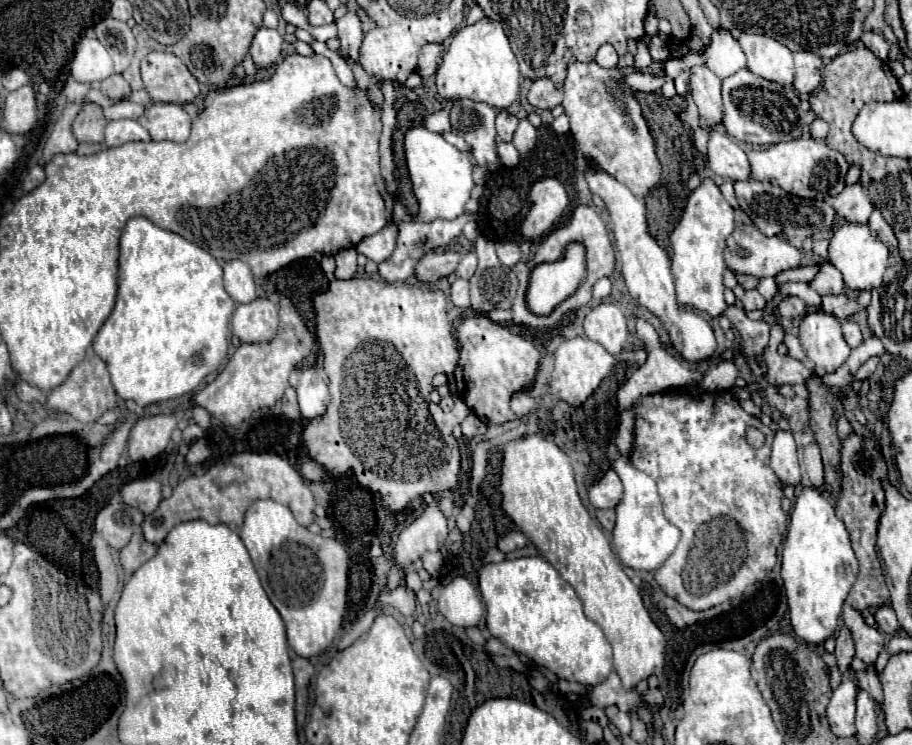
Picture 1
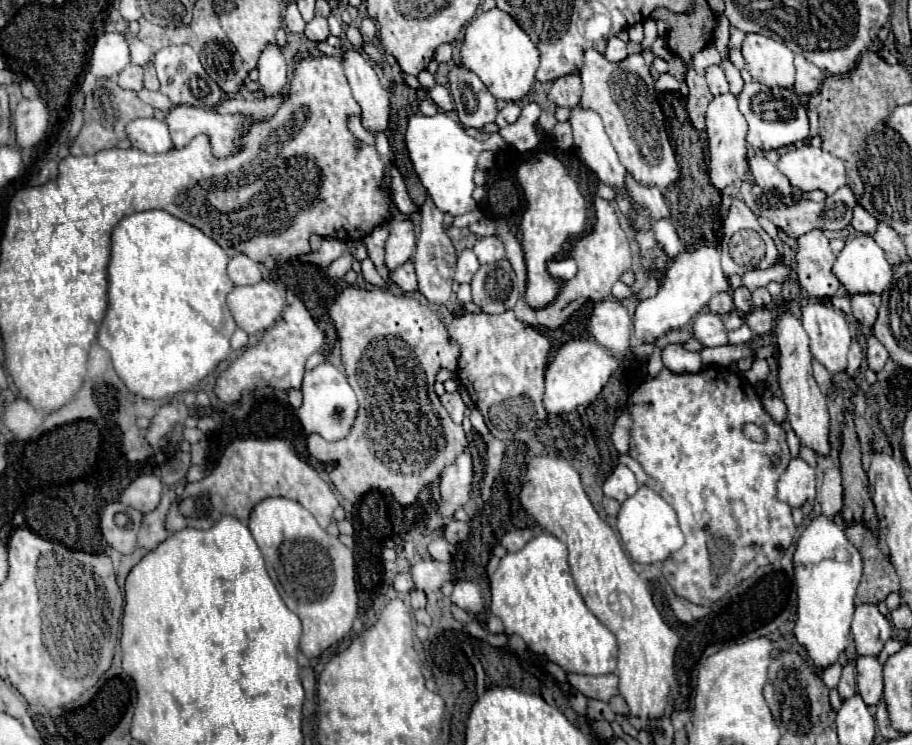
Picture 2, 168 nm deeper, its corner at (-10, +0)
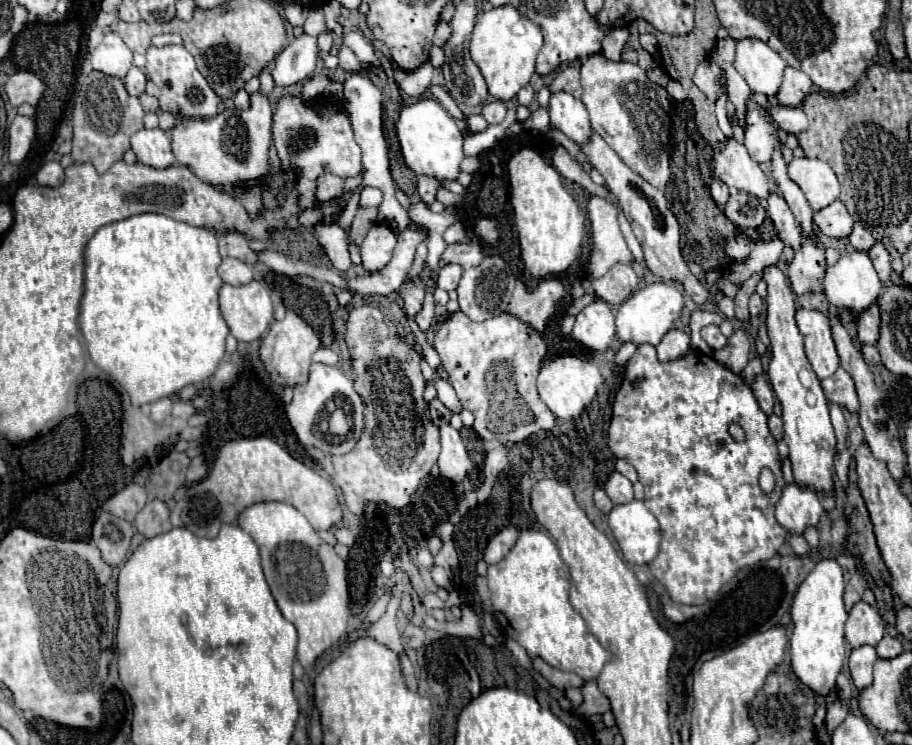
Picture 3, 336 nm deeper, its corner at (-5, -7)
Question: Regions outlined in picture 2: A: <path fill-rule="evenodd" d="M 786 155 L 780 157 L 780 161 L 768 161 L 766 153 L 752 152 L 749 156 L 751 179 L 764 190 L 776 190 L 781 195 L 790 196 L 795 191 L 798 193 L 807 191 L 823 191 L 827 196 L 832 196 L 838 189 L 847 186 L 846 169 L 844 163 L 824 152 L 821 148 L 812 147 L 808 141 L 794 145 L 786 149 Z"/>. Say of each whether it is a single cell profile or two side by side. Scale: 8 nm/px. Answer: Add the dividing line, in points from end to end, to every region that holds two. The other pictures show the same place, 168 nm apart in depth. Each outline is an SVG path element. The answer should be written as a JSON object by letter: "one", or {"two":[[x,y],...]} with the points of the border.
{"A":{"two":[[776,161],[777,168],[788,179],[794,191]]}}

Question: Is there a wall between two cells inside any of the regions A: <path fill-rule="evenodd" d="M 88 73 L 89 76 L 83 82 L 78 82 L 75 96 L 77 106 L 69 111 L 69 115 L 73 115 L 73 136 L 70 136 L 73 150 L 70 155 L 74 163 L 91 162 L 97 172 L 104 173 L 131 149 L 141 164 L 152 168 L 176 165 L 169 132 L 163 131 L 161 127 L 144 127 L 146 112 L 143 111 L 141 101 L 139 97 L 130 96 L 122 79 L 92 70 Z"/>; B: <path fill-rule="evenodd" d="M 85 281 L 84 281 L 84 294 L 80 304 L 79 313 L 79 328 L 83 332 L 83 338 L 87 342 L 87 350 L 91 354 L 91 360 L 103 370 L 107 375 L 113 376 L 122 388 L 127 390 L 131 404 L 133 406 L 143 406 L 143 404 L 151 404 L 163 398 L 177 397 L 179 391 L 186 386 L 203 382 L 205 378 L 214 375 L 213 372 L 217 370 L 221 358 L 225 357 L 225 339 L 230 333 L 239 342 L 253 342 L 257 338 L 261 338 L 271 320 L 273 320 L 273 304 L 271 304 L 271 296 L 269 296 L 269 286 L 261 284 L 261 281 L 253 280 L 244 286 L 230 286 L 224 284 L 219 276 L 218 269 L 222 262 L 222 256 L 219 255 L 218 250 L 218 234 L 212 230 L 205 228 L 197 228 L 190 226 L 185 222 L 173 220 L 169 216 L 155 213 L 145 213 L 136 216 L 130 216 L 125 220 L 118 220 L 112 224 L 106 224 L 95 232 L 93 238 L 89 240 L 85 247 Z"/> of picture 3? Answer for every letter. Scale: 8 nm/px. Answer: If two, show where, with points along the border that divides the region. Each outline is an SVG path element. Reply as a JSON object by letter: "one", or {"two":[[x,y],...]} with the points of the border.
{"A":{"two":[[143,126],[130,137],[130,148]]},"B":{"two":[[224,285],[217,292],[217,304],[222,318],[229,329]]}}

